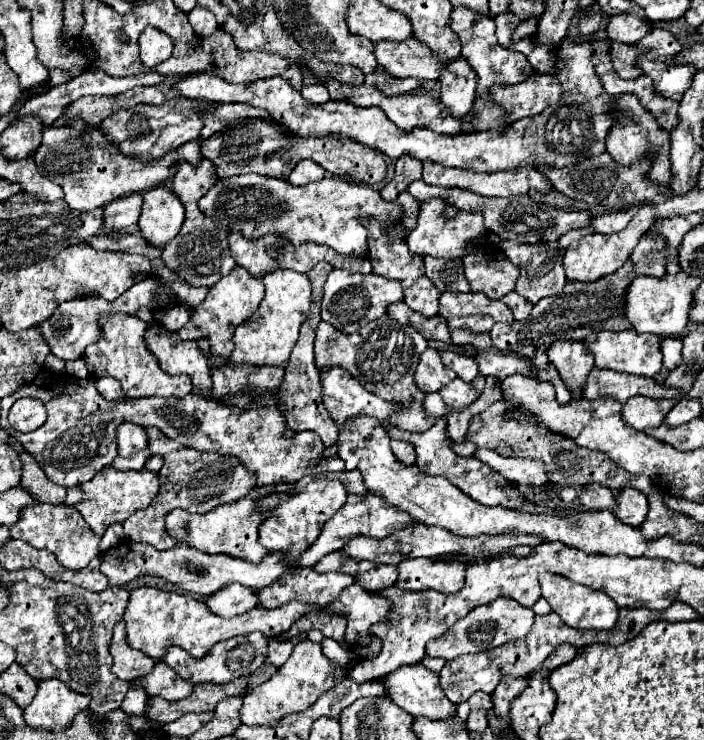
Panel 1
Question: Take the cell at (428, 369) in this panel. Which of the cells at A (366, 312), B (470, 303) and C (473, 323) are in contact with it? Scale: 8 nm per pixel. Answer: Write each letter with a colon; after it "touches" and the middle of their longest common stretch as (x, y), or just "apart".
A: apart
B: apart
C: apart

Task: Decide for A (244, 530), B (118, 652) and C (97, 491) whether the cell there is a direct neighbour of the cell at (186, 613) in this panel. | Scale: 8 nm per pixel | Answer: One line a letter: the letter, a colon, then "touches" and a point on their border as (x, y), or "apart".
A: apart
B: touches (133, 646)
C: apart

